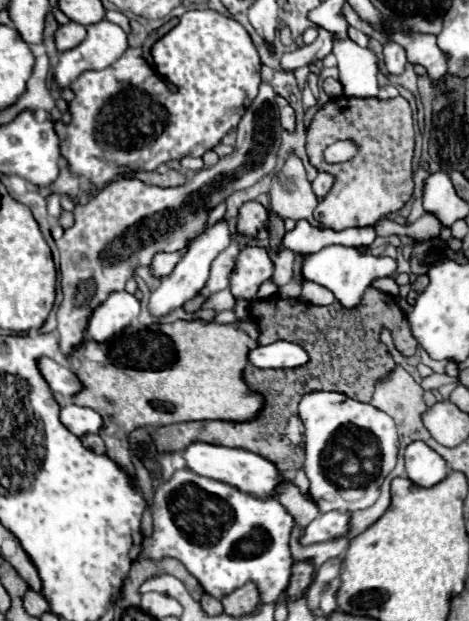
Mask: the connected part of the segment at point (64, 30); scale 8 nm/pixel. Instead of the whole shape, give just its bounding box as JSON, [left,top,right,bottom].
[56,23,86,51]

